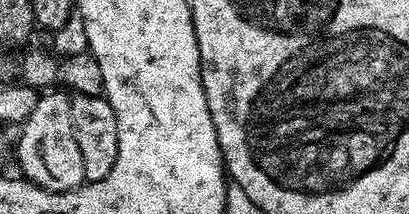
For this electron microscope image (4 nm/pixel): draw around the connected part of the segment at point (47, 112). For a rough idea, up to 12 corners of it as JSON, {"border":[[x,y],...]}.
{"border":[[47,91],[21,125],[22,176],[64,193],[84,184],[71,97]]}

